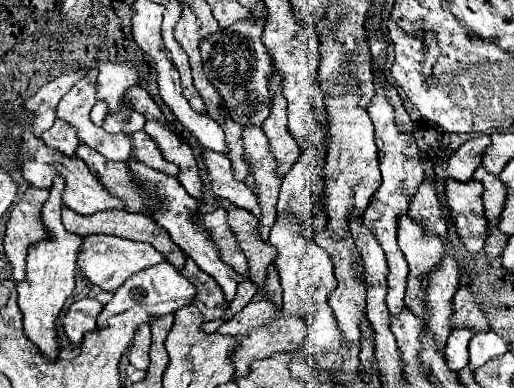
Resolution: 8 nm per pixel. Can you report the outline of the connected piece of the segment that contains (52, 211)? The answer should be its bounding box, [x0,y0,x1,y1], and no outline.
[18,177,82,363]

